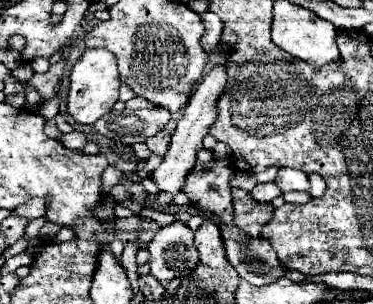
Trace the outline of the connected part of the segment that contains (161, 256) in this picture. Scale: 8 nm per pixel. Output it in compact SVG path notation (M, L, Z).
M180 220L164 226L148 244L150 274L164 282L188 276L198 264L194 232Z

